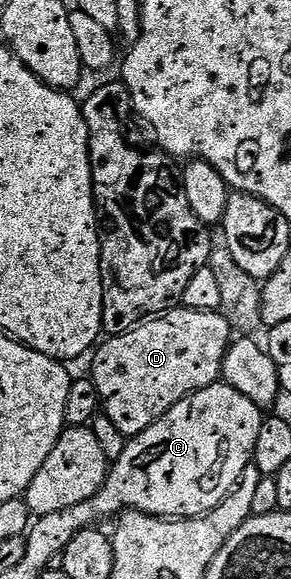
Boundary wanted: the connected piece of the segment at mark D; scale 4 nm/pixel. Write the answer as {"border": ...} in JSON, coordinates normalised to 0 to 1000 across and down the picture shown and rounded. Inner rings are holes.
{"border":[[[636,530],[577,534],[464,561],[433,575],[368,580],[316,610],[316,656],[337,677],[347,712],[364,713],[385,731],[399,731],[402,741],[436,758],[481,751],[653,679],[732,665],[759,653],[770,613],[794,587],[797,570],[759,539],[718,541]]]}

